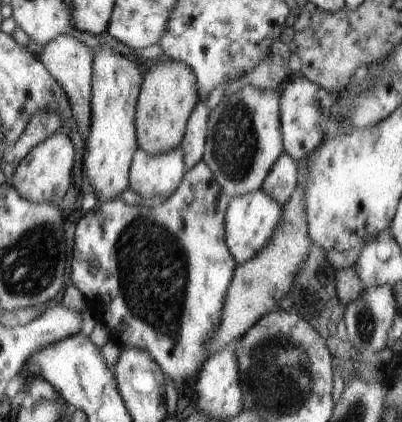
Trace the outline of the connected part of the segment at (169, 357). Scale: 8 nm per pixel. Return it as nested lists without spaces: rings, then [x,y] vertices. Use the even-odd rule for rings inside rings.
[[[199,159],[189,170],[184,171],[177,188],[159,206],[127,205],[117,197],[96,204],[95,208],[89,210],[78,220],[75,230],[73,230],[74,243],[71,254],[72,263],[70,264],[71,274],[69,276],[72,285],[86,298],[87,307],[95,314],[96,320],[101,321],[110,330],[111,340],[118,346],[129,345],[130,347],[139,347],[146,350],[152,356],[154,362],[158,364],[161,372],[173,382],[176,390],[182,388],[195,372],[198,374],[200,366],[206,359],[205,343],[219,324],[225,293],[236,267],[236,262],[227,250],[224,239],[224,214],[230,199],[213,178],[209,167]],[[90,260],[97,261],[97,269],[93,272],[87,270],[87,264]]]

